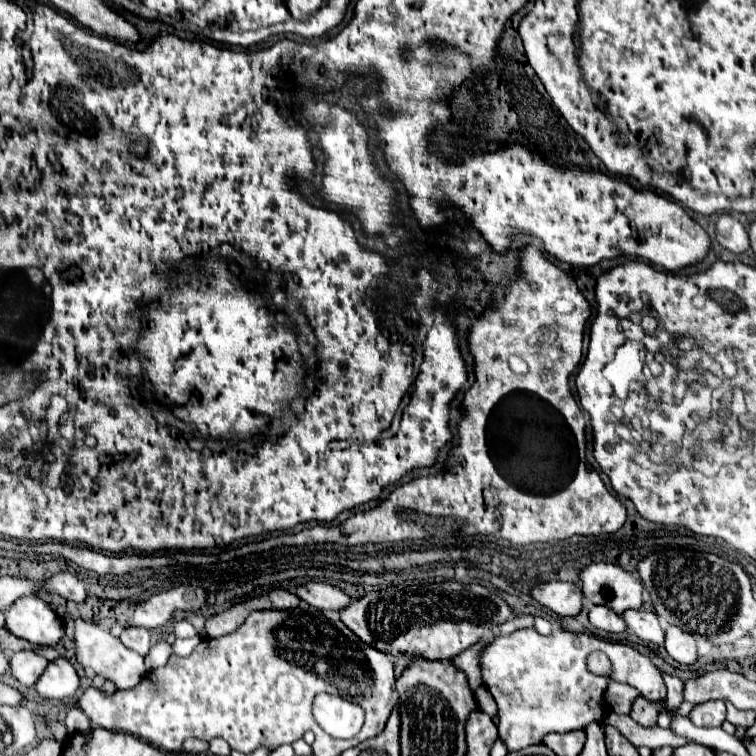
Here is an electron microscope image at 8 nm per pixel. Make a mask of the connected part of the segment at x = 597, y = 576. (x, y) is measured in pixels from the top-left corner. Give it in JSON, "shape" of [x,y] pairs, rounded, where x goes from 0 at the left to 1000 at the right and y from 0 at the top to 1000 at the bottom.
{"shape":[[[786,743],[770,751],[767,767],[770,783],[780,796],[804,802],[815,812],[844,807],[852,799],[849,770],[815,746]]]}

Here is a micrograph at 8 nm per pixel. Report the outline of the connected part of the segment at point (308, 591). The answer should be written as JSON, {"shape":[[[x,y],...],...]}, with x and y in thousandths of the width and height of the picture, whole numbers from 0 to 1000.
{"shape":[[[407,770],[394,778],[394,788],[421,807],[455,807],[463,799],[463,788],[458,783],[431,770]]]}

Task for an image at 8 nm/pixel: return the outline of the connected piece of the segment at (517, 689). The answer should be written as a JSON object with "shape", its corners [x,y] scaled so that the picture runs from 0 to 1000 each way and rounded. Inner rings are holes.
{"shape":[[[693,831],[653,844],[653,849],[640,860],[638,894],[659,931],[659,971],[672,992],[690,992],[709,984],[725,968],[751,968],[775,963],[783,955],[796,955],[802,942],[799,915],[808,899],[844,910],[852,923],[864,929],[877,927],[882,918],[876,889],[857,868],[849,868],[828,852],[751,833],[733,833],[730,839],[717,841],[706,831]],[[786,860],[802,862],[807,870],[810,892],[806,896],[778,889],[775,868]]]}

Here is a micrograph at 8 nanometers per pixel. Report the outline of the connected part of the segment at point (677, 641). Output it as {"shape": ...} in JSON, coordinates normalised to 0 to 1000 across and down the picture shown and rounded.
{"shape":[[[886,828],[881,833],[881,852],[878,854],[881,854],[884,865],[905,881],[913,881],[923,873],[923,860],[921,860],[918,841],[899,833],[897,828]]]}

